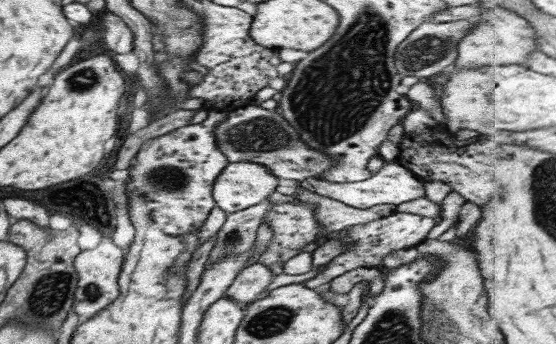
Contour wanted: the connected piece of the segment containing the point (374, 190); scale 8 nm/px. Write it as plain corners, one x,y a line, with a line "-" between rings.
397,161
383,163
378,171
364,181
330,183
330,181
322,181
317,177
309,177
299,181
298,185
316,193
316,195
330,197
330,199
340,201
340,203
354,207
354,209
366,209
375,205
398,205
399,203
412,201
412,199
425,197
423,182

